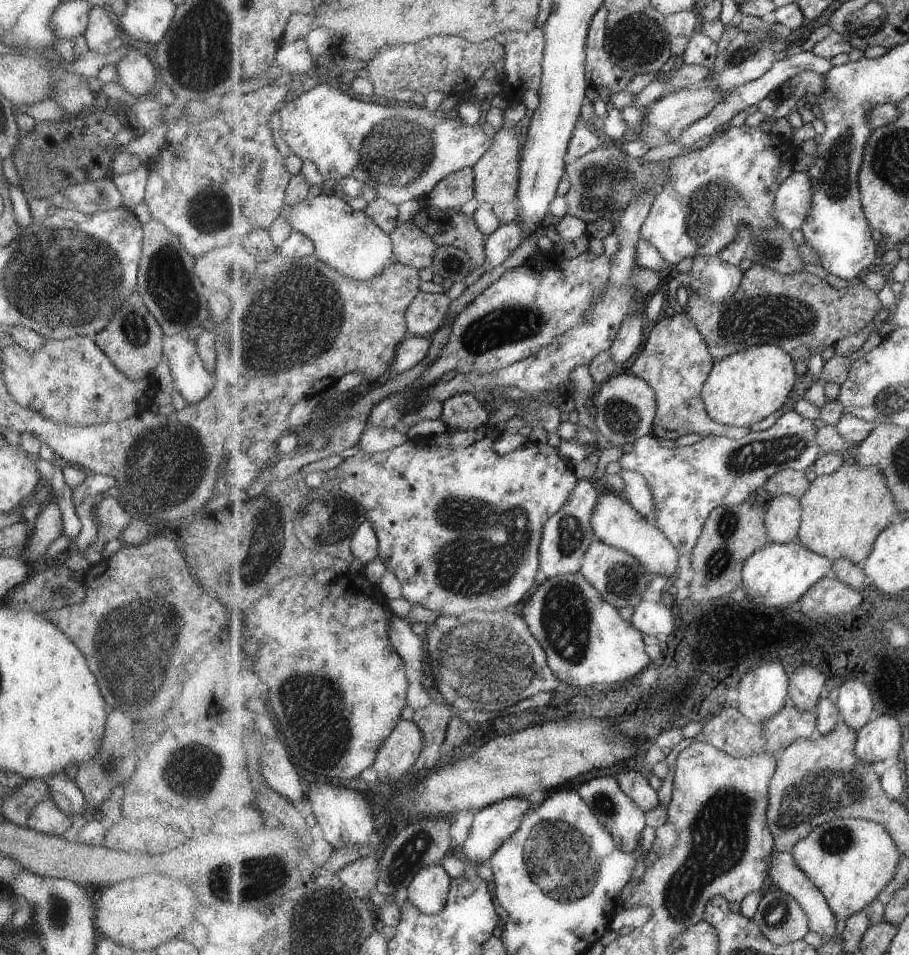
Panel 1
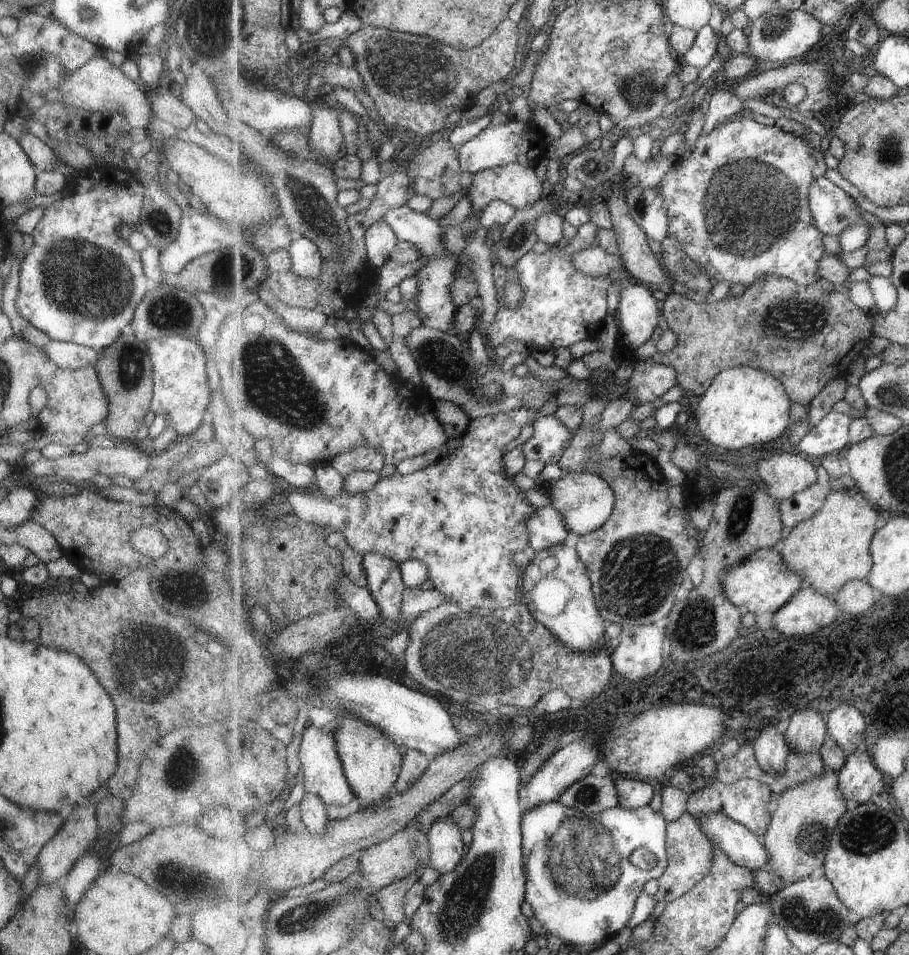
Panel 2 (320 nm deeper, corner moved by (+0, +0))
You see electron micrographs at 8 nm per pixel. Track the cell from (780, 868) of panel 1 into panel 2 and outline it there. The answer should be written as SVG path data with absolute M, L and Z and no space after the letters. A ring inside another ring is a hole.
M716 812L701 815L697 820L707 838L721 847L736 865L757 872L769 862L763 837L744 824Z

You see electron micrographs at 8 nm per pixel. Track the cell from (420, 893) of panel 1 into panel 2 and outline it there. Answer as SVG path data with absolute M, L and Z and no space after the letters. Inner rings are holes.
M448 815L436 820L428 830L432 844L432 864L439 876L450 873L468 853L461 827Z

